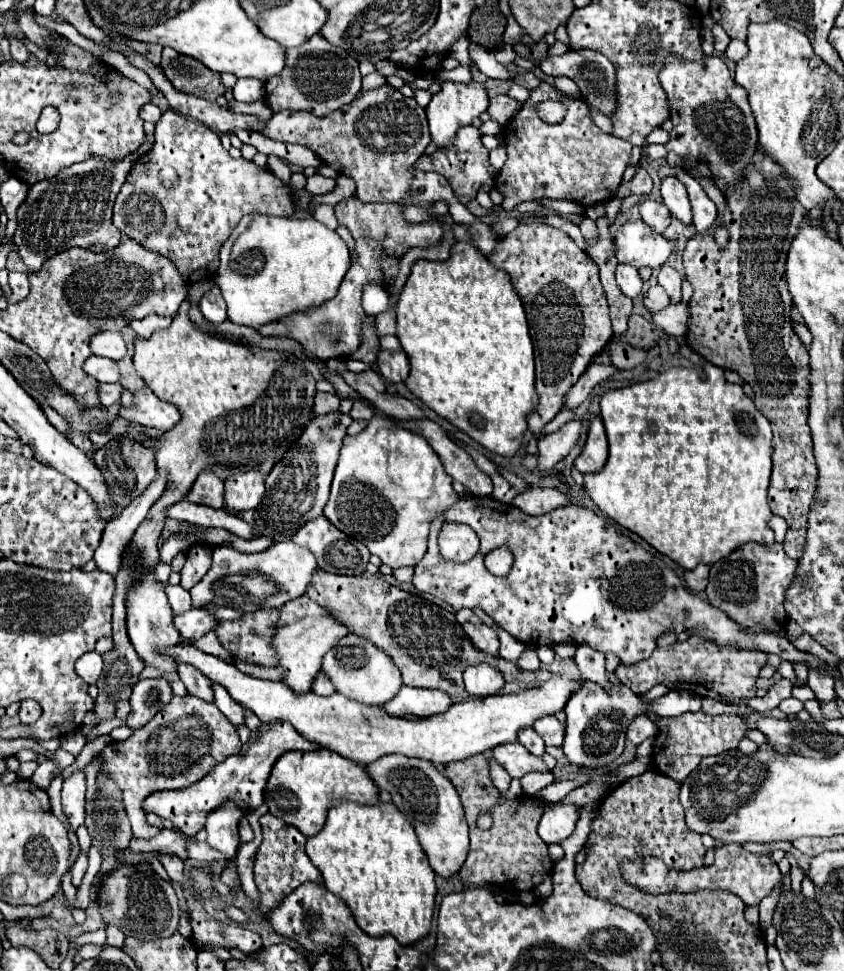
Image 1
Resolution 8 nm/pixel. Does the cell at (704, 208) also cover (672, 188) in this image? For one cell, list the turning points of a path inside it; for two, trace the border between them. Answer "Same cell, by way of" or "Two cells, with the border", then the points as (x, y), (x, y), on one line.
Two cells, with the border (676, 176), (685, 185), (692, 206), (692, 225)

